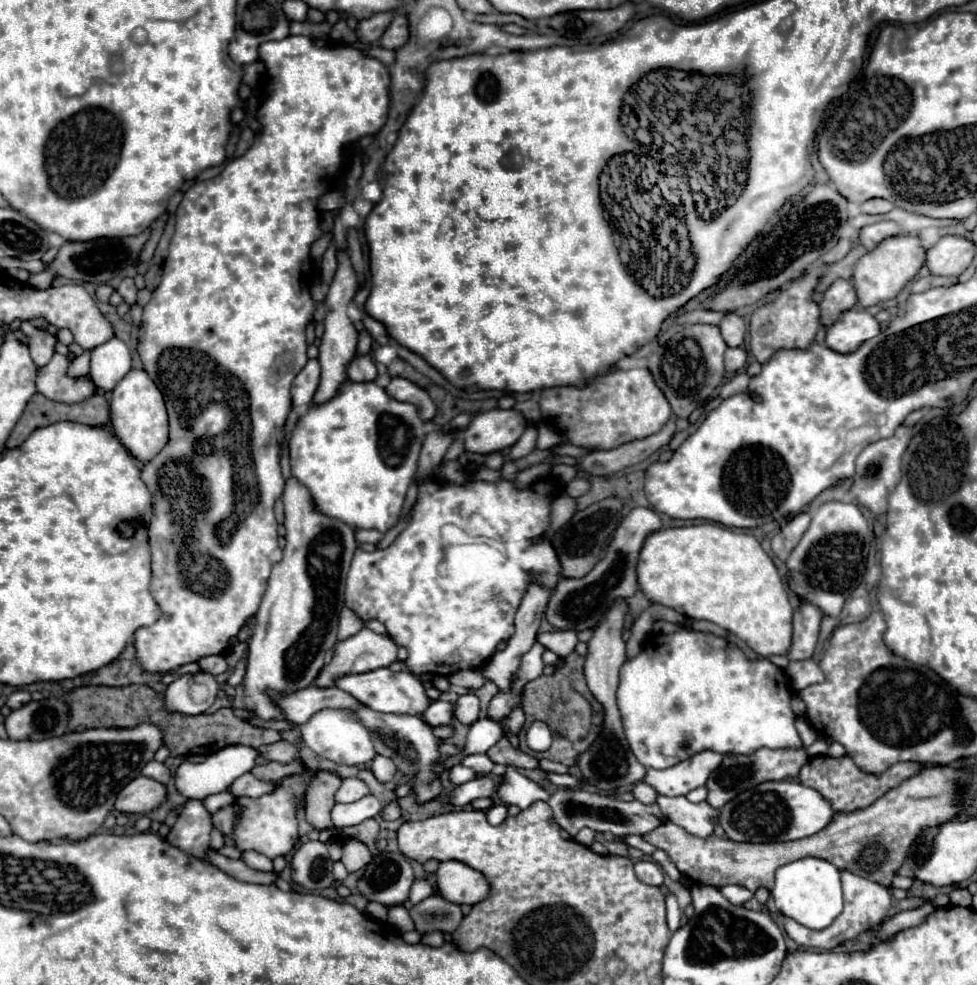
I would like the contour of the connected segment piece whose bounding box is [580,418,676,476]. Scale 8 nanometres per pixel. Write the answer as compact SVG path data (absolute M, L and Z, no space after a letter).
M670 418L662 426L662 430L652 436L626 442L626 444L612 448L612 450L594 450L594 452L582 456L580 466L592 476L616 474L628 466L640 464L642 460L646 460L650 454L654 454L662 446L668 446L674 432L676 432L676 418Z

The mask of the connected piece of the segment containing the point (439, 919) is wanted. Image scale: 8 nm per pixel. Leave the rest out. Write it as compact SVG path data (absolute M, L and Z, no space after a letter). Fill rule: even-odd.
M430 896L422 900L410 910L410 916L420 934L428 934L436 930L452 934L456 926L462 922L460 906L444 900L442 896Z

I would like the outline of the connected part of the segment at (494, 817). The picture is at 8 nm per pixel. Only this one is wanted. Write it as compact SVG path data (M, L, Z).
M506 804L492 806L490 810L486 810L486 814L488 814L488 822L490 822L492 826L498 826L498 824L504 822L504 818L506 818Z

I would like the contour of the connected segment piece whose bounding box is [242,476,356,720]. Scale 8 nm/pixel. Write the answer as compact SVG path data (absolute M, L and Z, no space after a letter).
M294 476L286 480L284 486L284 528L286 528L286 546L284 546L284 558L272 568L272 574L268 578L266 594L262 596L262 604L256 612L256 628L250 638L248 646L248 662L246 662L246 674L244 674L244 706L260 720L286 720L284 710L280 708L278 700L272 696L286 696L298 690L304 690L312 686L320 670L326 666L324 656L328 648L336 646L336 630L340 620L340 608L344 608L344 584L346 574L350 570L350 562L356 550L354 530L340 522L338 518L326 516L316 510L312 496L304 484L300 484Z

